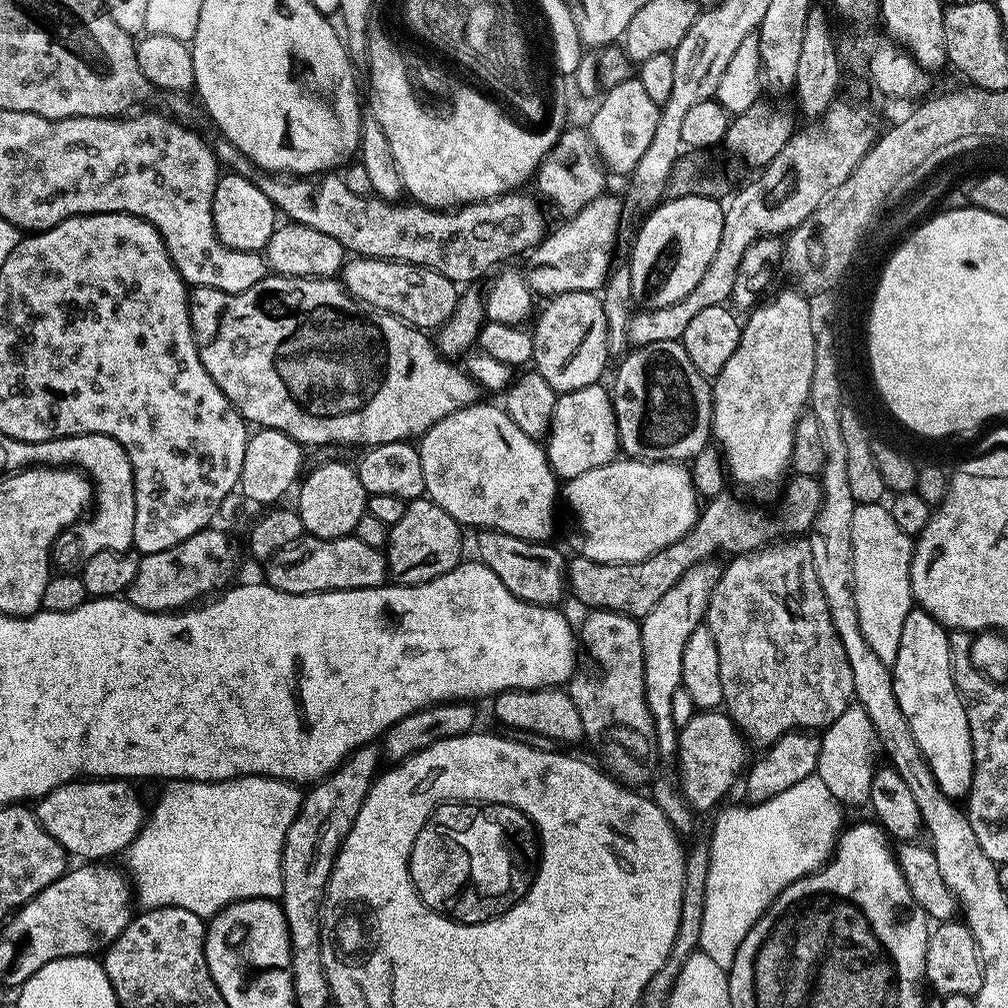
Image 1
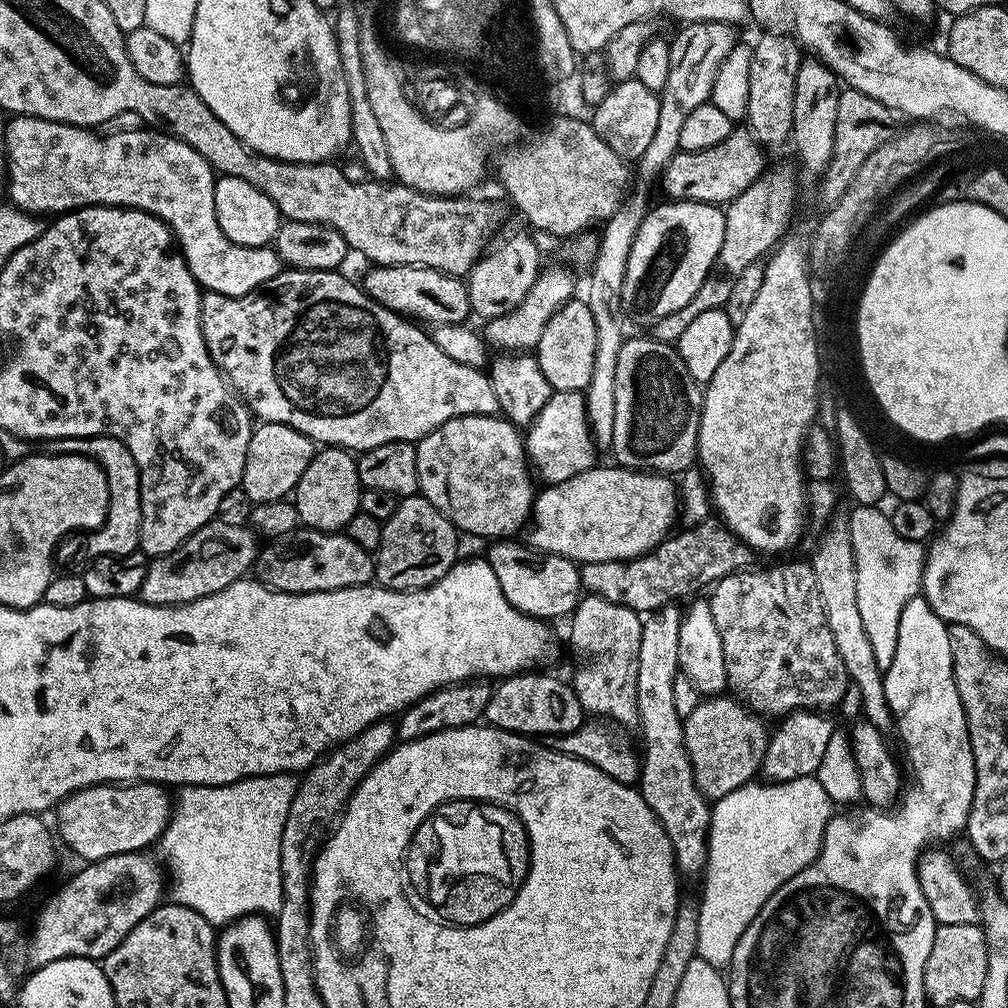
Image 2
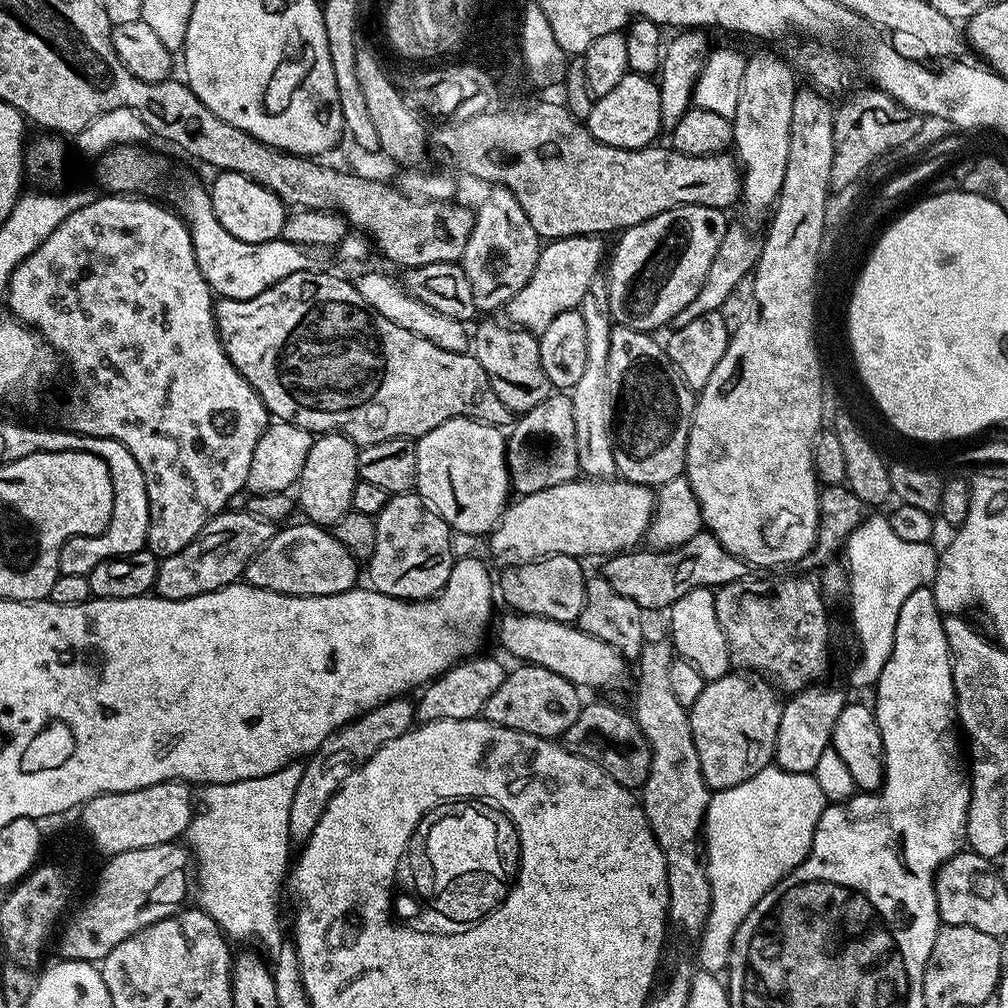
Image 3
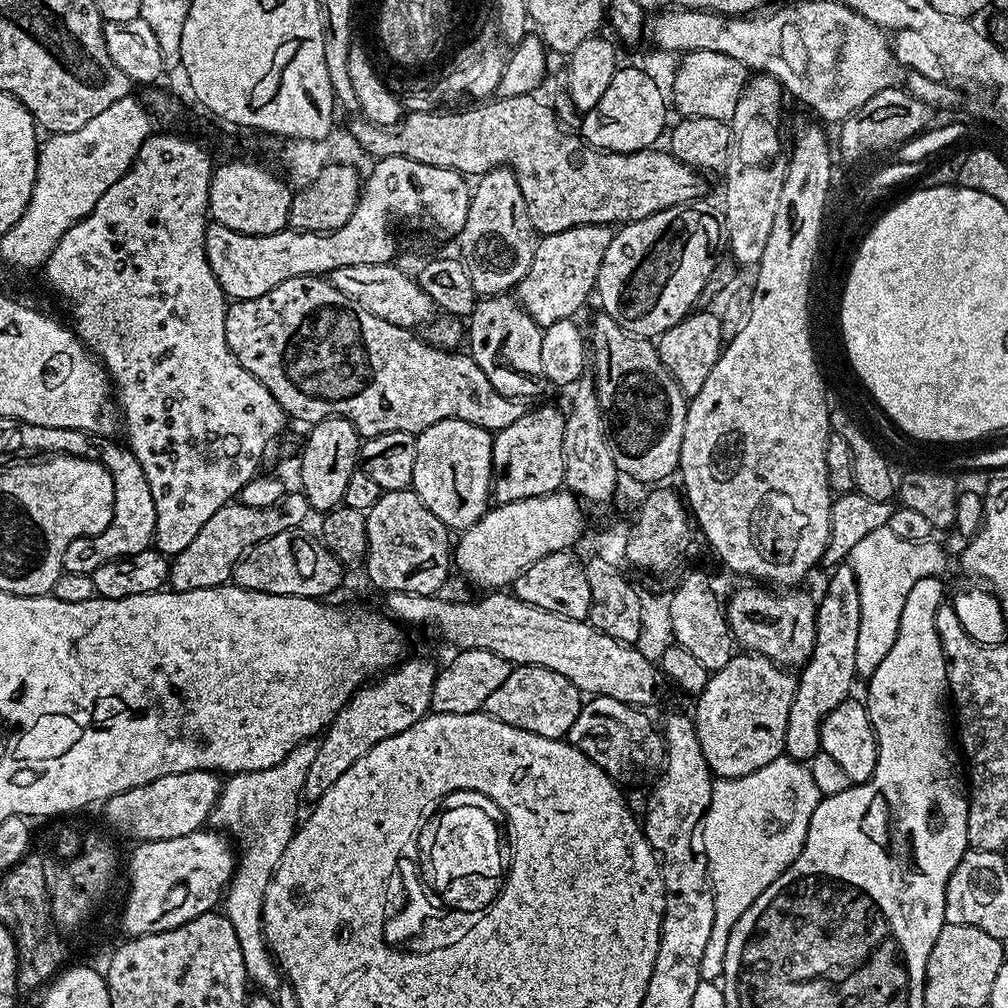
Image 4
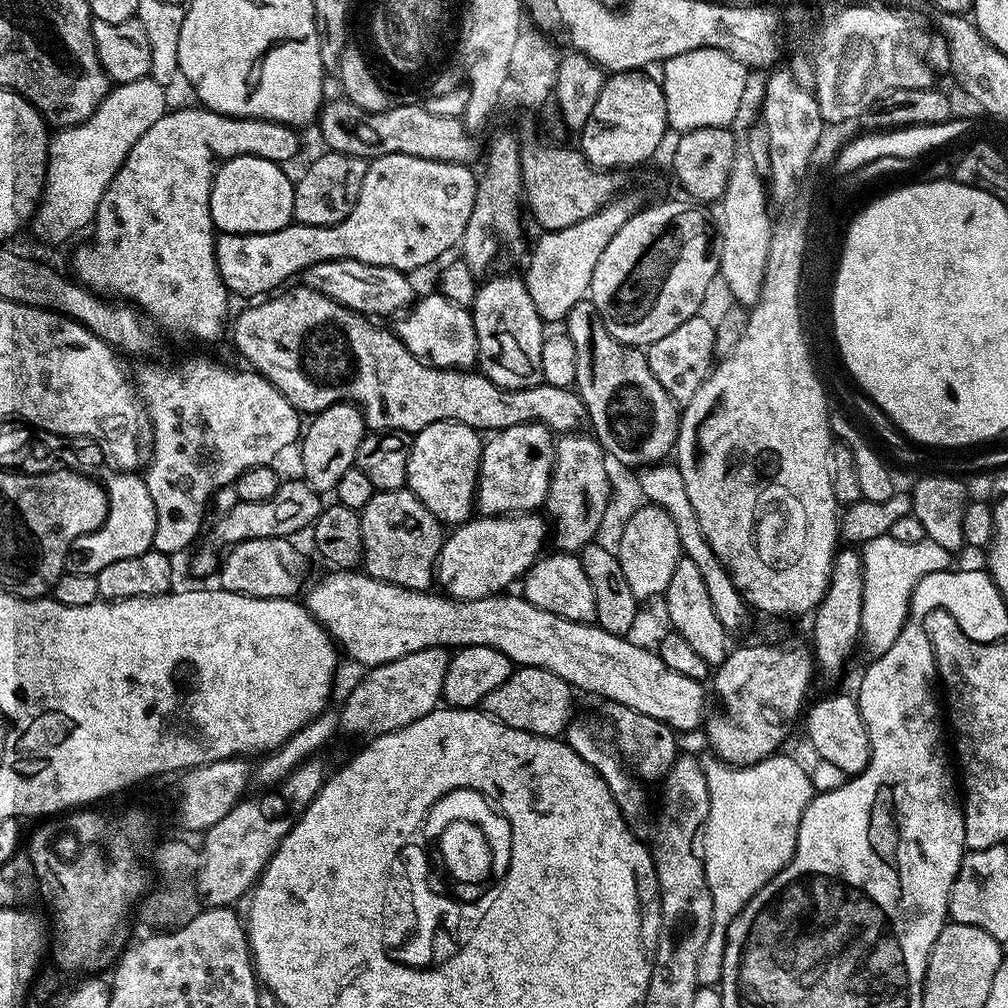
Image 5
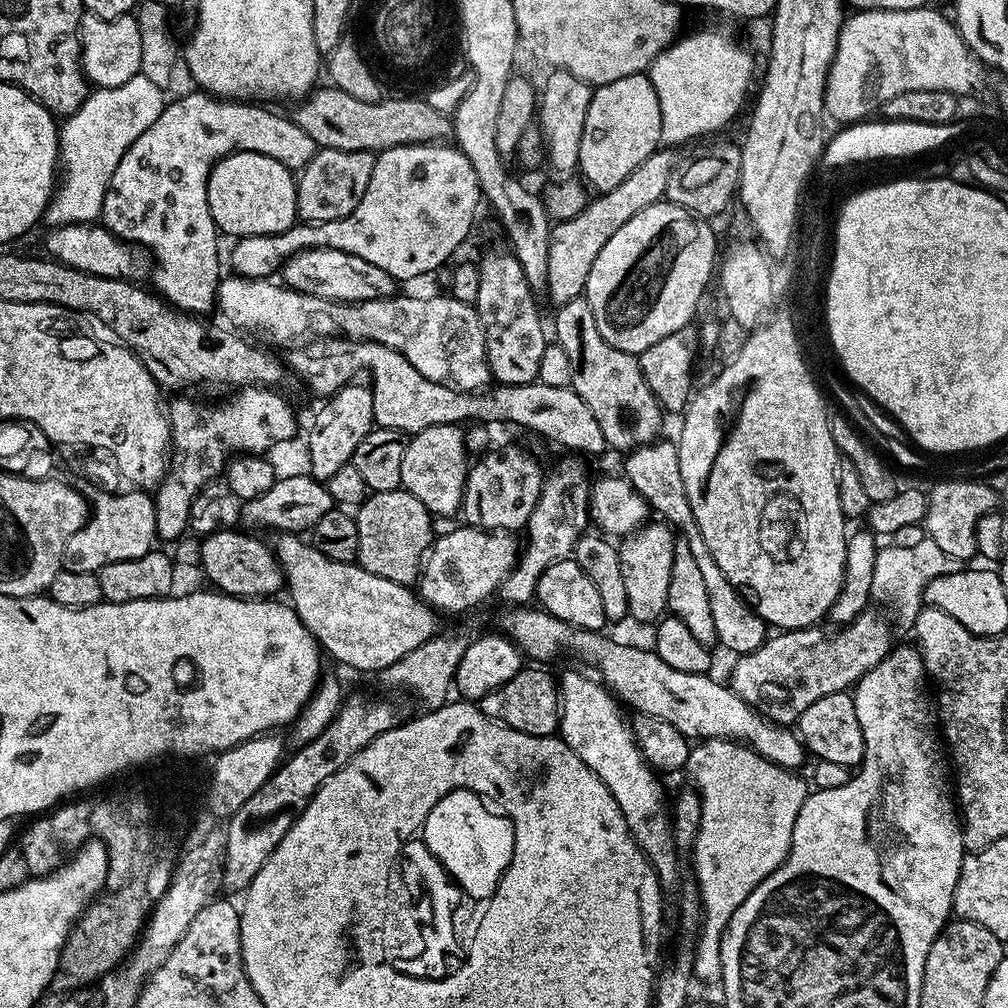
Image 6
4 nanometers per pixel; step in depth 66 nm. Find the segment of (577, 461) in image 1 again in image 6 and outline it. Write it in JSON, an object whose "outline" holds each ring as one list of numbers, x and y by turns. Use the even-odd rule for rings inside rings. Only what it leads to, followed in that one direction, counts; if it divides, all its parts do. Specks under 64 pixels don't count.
{"outline":[[520,448,488,450,468,469,462,505,463,523,486,532,516,534,527,529,528,519,540,497,546,472,539,468]]}

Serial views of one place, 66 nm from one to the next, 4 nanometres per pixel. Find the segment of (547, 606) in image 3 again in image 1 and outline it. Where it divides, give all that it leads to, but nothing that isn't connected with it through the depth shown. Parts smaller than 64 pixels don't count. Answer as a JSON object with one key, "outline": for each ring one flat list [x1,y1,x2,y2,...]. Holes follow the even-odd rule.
{"outline":[[491,530,481,531,477,536,480,536,476,540,476,548,480,551,479,563,494,570,494,574,498,574,502,586,506,586,506,590,510,590,510,594,514,594,531,604,556,606,561,603,559,600,566,596,566,556,563,556,558,549,551,548,551,543,539,540,523,540,522,538,514,538,514,534]]}

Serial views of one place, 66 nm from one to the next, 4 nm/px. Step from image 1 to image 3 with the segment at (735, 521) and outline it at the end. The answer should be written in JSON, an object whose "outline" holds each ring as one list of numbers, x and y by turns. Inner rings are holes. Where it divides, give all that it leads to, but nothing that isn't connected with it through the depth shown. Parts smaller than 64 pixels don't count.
{"outline":[[702,530,690,538,690,542,682,542,682,546,670,548,666,552,655,550,625,550,617,552,603,561,602,574,626,598,638,602,645,610,651,608,671,609,682,594,690,594,695,588,718,589,735,580,745,579,746,565,742,558,730,554,726,546,718,540,714,533]]}

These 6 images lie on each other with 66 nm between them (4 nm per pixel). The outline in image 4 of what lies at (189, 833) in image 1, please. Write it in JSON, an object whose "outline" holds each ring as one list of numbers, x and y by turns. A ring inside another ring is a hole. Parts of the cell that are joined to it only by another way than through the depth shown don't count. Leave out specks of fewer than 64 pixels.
{"outline":[[311,739,294,746,294,750,290,750,290,754,282,758,278,766,270,766,270,770,237,772,229,775,223,781,220,797,216,800,216,808,210,817,211,827,216,830,227,830,231,839,238,845,238,863,232,882,228,885,222,900,222,912,238,934,249,981,255,987,257,984,260,987,257,989,264,994,279,993,282,987,282,973,268,943,264,941,262,922,264,895,292,833,298,827,296,807,302,804,306,773,310,771,317,754,318,743]]}

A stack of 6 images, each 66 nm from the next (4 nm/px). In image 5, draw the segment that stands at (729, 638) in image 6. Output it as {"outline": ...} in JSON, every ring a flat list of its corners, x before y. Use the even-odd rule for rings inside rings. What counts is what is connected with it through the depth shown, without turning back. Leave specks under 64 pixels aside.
{"outline":[[661,462,655,466,644,466,638,472,642,492,645,501,657,504,670,518,674,518,674,526,678,529,681,553,687,559,698,566,702,574,702,582,706,582,706,591,710,593,710,603,714,606,714,614,718,614,718,622,728,633,736,634,748,624,749,605,746,603,740,591,736,589,736,583,730,578,730,574,722,566,718,554,710,550,710,542,706,542,706,534,702,534,702,526,698,523,698,514,690,497,686,495,686,482,682,479,682,470,674,462]]}

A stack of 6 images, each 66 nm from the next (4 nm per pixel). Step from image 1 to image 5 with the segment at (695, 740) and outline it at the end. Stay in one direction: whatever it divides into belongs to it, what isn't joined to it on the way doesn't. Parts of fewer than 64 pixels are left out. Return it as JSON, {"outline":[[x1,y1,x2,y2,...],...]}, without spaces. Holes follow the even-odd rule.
{"outline":[[752,644,749,648,733,647,728,656,715,669,716,692,720,695,720,704,724,712,717,716,709,715,706,720,708,728,708,744,716,759,724,760,733,766,757,764,767,756,777,755,780,743,788,736,792,723,801,719,805,711,804,699,808,696,808,683,814,676,814,656,807,647,800,644,772,644,763,648,760,644]]}

